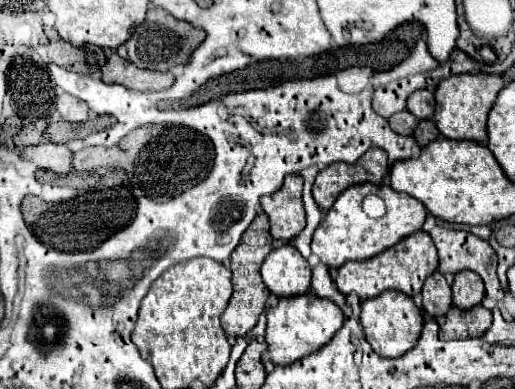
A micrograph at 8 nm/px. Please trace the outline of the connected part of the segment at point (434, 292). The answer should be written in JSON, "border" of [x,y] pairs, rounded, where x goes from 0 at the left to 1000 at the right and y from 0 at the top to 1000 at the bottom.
{"border":[[[843,697],[819,738],[819,794],[835,815],[858,815],[878,784],[878,748],[858,702]]]}

